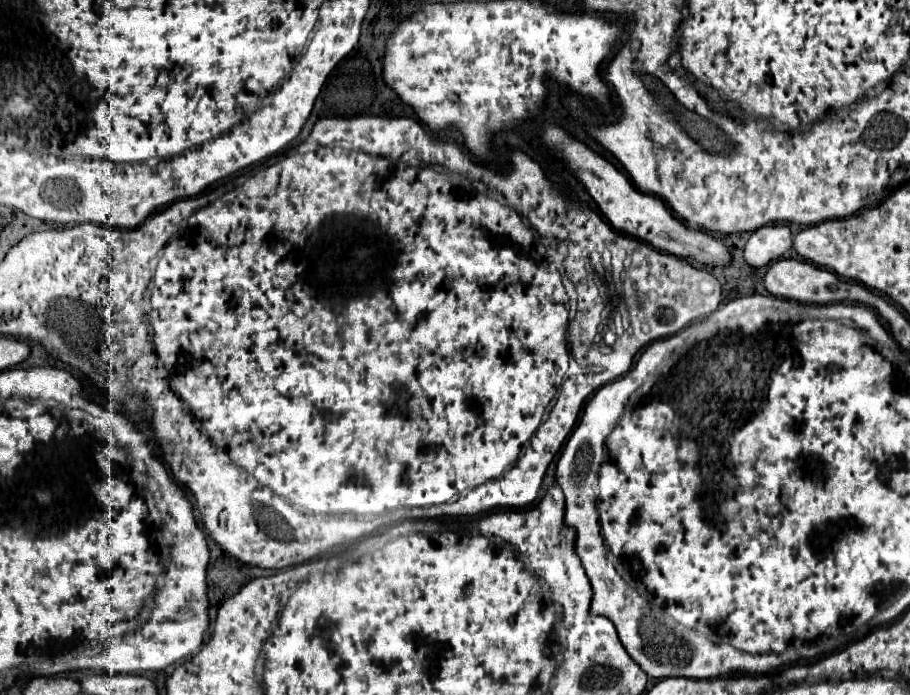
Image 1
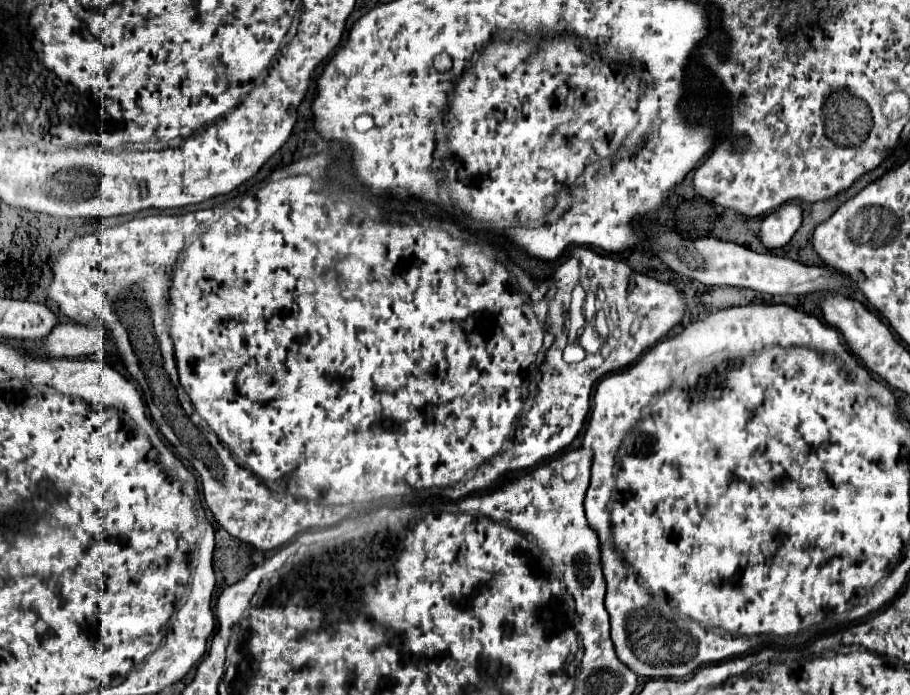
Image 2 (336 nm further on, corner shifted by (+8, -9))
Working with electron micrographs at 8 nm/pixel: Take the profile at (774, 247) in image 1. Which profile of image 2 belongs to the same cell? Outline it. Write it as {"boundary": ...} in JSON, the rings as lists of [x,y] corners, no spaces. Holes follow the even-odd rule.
{"boundary":[[[786,203],[772,211],[760,227],[760,239],[768,249],[784,247],[792,235],[798,231],[802,223],[802,207],[800,203]]]}

